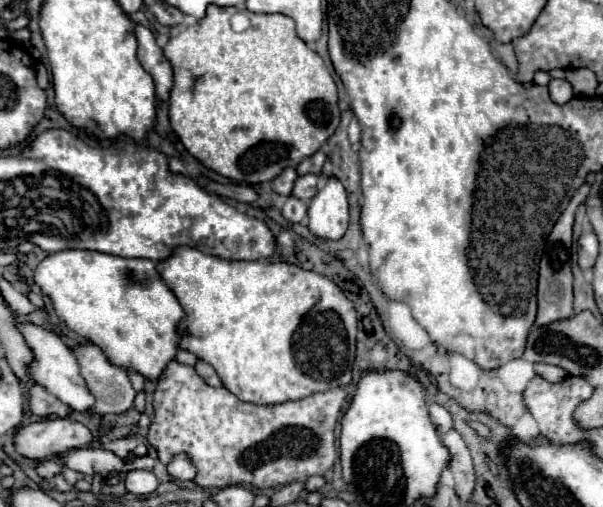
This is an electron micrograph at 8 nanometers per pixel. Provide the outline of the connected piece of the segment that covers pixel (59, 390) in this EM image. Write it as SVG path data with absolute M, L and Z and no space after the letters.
M26 322L26 324L16 324L18 332L22 332L26 344L30 346L32 354L34 354L34 360L28 364L28 372L32 376L32 380L36 384L42 384L50 394L58 396L62 402L66 402L70 408L74 408L76 412L82 412L82 414L88 414L90 406L94 404L94 396L86 388L86 382L82 380L80 372L78 372L78 364L76 364L76 358L74 354L70 352L70 348L62 342L60 336L56 336L54 332L42 328L42 326L36 326L32 322Z

